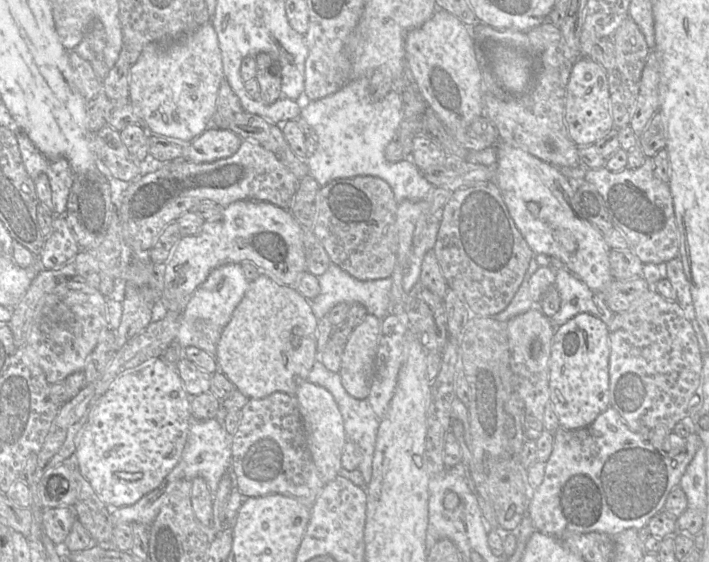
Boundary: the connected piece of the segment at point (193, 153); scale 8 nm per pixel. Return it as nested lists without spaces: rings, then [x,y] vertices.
[[[209,126],[186,145],[184,159],[194,163],[209,163],[234,155],[242,139],[229,129]]]

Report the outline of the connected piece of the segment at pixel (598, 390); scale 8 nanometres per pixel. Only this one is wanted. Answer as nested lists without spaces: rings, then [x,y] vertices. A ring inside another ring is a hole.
[[[580,313],[556,327],[549,360],[550,402],[560,427],[576,430],[589,426],[610,406],[610,343],[608,326],[598,317]]]

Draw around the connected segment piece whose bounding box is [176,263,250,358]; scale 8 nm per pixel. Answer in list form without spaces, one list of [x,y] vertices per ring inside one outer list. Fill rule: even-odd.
[[[228,263],[212,270],[206,280],[198,286],[198,288],[190,296],[184,310],[182,311],[180,326],[176,337],[180,346],[182,348],[195,346],[206,351],[215,358],[217,354],[217,344],[222,332],[229,323],[235,308],[242,300],[249,283],[250,281],[246,279],[242,266],[239,263]]]

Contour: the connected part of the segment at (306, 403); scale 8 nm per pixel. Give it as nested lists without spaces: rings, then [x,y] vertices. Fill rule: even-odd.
[[[307,380],[299,381],[295,397],[298,401],[306,442],[313,462],[324,483],[331,482],[339,475],[342,468],[341,457],[347,441],[339,407],[327,389]]]

